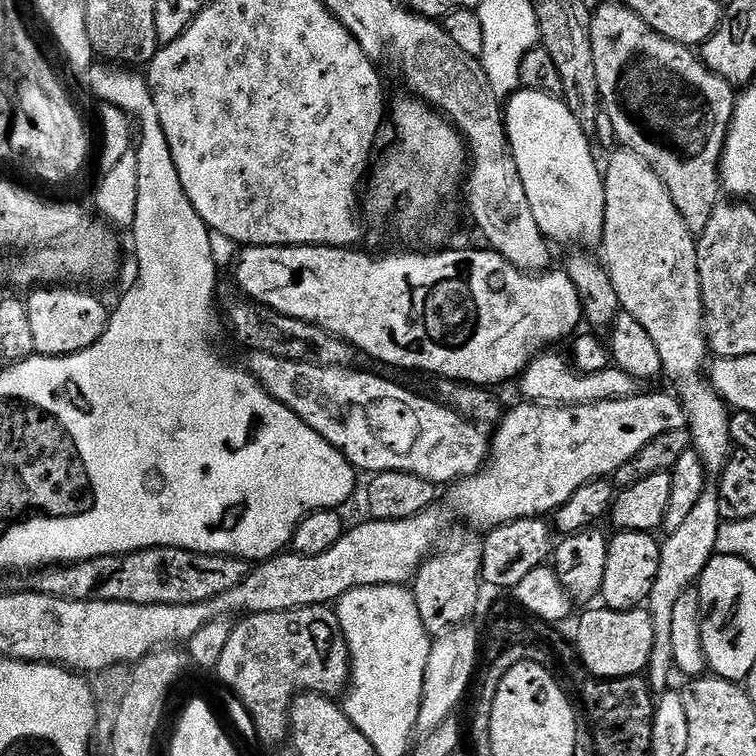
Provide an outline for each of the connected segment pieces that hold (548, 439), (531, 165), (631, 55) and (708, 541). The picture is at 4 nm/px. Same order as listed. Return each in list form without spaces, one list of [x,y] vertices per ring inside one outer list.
[[[648,392],[645,396],[640,395],[641,394],[633,394],[621,400],[607,400],[606,402],[594,402],[593,404],[569,404],[567,406],[520,402],[517,408],[512,408],[509,412],[507,409],[507,411],[501,415],[500,423],[495,425],[493,432],[496,433],[491,433],[488,461],[484,463],[484,467],[474,476],[468,476],[465,480],[457,480],[455,484],[451,485],[451,487],[445,491],[448,492],[445,496],[443,493],[442,504],[444,500],[444,508],[448,511],[449,518],[452,520],[469,520],[476,528],[491,530],[500,524],[509,524],[515,520],[530,520],[533,518],[547,517],[549,514],[555,513],[556,509],[563,506],[570,498],[570,494],[582,490],[582,486],[586,486],[595,480],[615,477],[619,468],[626,466],[626,462],[630,462],[634,459],[642,450],[642,446],[646,446],[646,442],[654,442],[654,438],[658,438],[662,434],[670,434],[674,430],[682,430],[688,427],[688,415],[684,412],[684,405],[680,403],[675,395],[667,396],[664,392]]]
[[[517,90],[507,97],[504,125],[508,127],[514,162],[518,162],[518,174],[522,174],[522,186],[526,186],[526,198],[530,202],[530,210],[534,210],[538,230],[542,230],[553,245],[577,244],[575,247],[580,250],[592,250],[595,244],[597,247],[604,239],[606,190],[601,165],[596,165],[592,157],[594,148],[589,133],[582,130],[578,118],[570,114],[568,105],[560,96]]]
[[[623,2],[595,5],[592,13],[592,25],[590,26],[590,42],[594,50],[594,66],[598,70],[600,103],[602,110],[610,116],[617,145],[620,148],[630,149],[634,154],[638,154],[638,158],[642,158],[642,162],[650,165],[654,174],[658,174],[658,178],[662,178],[666,190],[670,190],[670,198],[674,198],[674,206],[678,206],[678,214],[682,214],[682,222],[686,222],[686,226],[693,234],[701,234],[709,225],[710,216],[714,212],[716,204],[722,200],[720,156],[724,153],[724,143],[732,122],[732,111],[736,108],[737,93],[734,91],[733,85],[728,84],[721,76],[710,71],[689,45],[679,44],[670,38],[662,38],[662,34],[650,30],[650,26],[646,26],[646,22],[642,22],[642,18],[638,14],[634,14],[634,10],[630,10]]]
[[[709,486],[704,489],[702,498],[698,498],[694,510],[686,517],[682,526],[671,529],[668,537],[663,537],[660,545],[660,561],[658,562],[658,578],[654,582],[654,590],[650,590],[646,601],[649,614],[654,622],[654,650],[650,654],[650,662],[646,669],[647,679],[657,693],[663,694],[669,691],[668,684],[674,677],[674,645],[672,643],[672,625],[674,623],[674,606],[678,598],[686,589],[693,587],[699,581],[700,575],[706,570],[706,566],[717,555],[716,543],[718,542],[718,530],[721,526],[720,519],[720,489]]]

